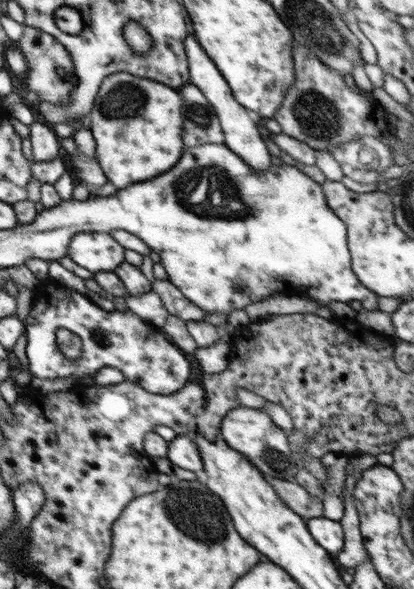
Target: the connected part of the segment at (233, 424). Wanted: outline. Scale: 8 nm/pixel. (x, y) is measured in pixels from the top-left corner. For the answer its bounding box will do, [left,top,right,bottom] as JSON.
[220,406,298,482]

